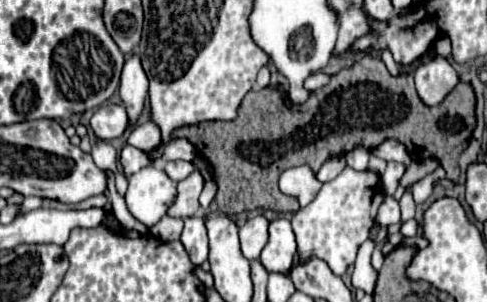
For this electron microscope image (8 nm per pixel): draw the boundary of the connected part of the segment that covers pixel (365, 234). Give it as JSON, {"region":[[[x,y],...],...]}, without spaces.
{"region":[[[345,166],[345,170],[335,180],[323,182],[323,188],[317,192],[315,200],[311,200],[311,204],[305,208],[299,208],[291,218],[297,238],[299,264],[307,264],[311,258],[319,258],[327,262],[333,274],[343,276],[355,262],[357,248],[369,238],[369,230],[375,224],[383,196],[385,192],[381,178],[371,170],[357,172]]]}

